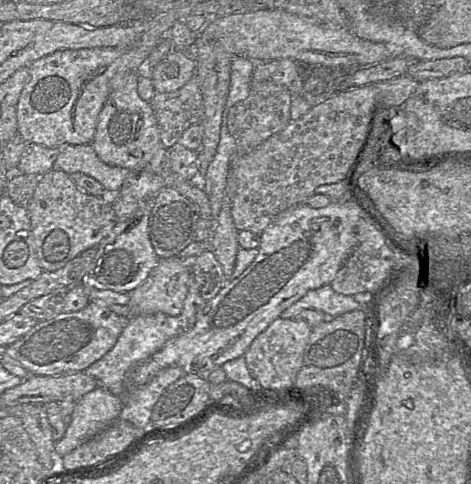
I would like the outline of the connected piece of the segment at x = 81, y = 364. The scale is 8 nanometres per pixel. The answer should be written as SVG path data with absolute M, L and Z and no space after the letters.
M90 302L76 312L62 312L57 316L43 321L38 321L26 334L16 342L7 346L4 353L19 363L29 376L55 376L71 372L80 372L87 369L94 362L101 359L116 344L121 335L126 321L106 307Z

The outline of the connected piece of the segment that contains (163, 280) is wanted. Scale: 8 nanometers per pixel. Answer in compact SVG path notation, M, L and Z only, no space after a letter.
M173 256L159 259L158 265L151 271L145 281L129 292L130 317L164 313L169 316L179 316L188 293L188 281L191 276L191 262Z

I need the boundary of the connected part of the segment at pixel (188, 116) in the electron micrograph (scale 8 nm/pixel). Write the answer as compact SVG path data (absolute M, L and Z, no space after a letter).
M196 72L194 77L180 89L173 92L156 93L150 105L157 120L162 146L167 149L174 147L183 132L192 124L201 123L203 118L202 93Z

